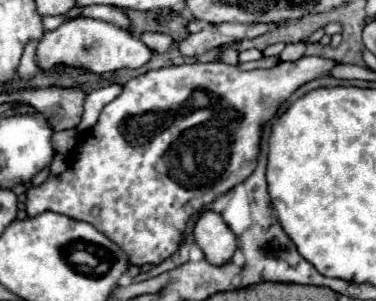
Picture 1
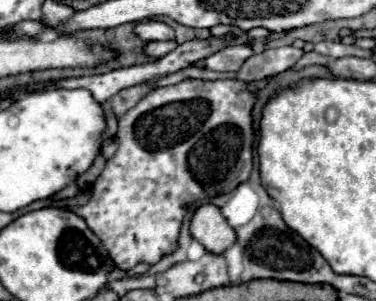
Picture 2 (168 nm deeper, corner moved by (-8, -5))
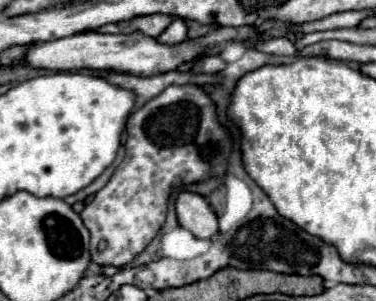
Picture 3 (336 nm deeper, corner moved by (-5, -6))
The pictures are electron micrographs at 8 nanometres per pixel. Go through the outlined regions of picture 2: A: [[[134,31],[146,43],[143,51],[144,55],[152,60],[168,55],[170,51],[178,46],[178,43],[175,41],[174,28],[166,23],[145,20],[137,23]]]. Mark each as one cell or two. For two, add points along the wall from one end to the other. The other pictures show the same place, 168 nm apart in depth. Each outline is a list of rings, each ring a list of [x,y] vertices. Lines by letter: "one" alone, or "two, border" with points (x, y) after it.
A: two, border (174, 40), (153, 40), (146, 44)

